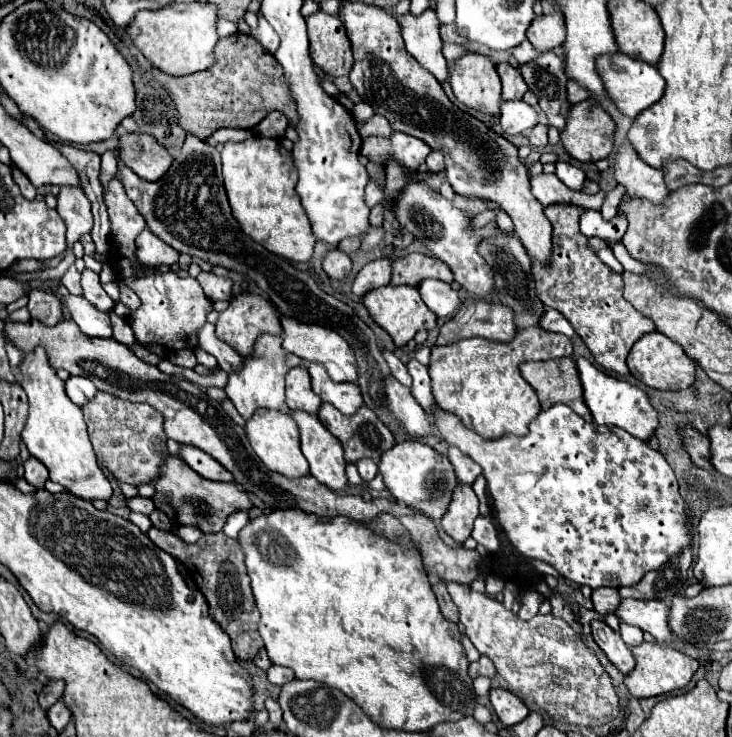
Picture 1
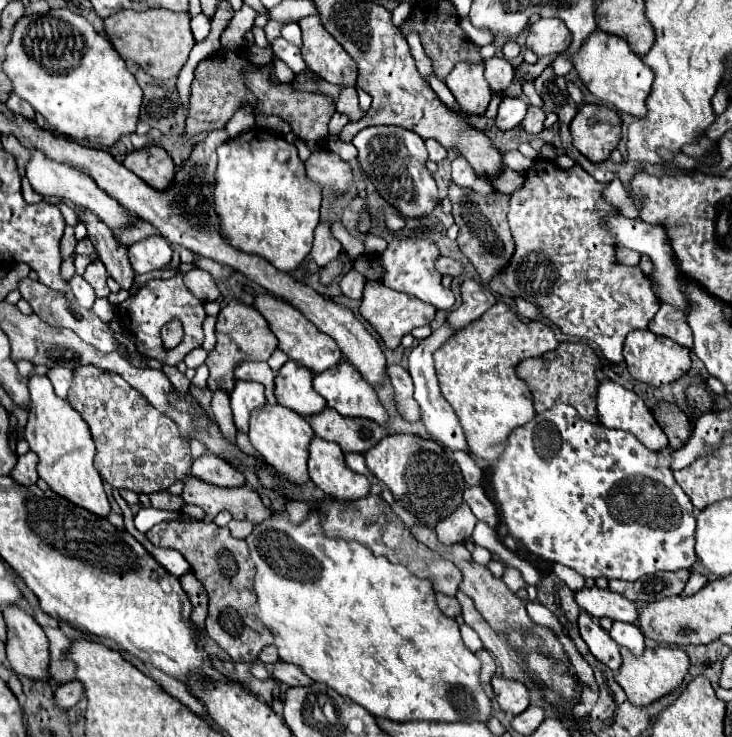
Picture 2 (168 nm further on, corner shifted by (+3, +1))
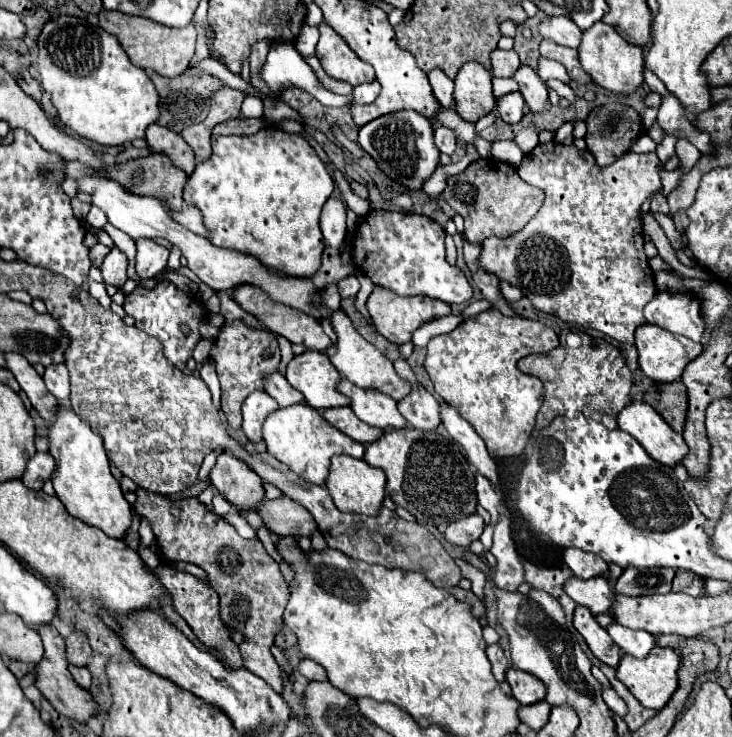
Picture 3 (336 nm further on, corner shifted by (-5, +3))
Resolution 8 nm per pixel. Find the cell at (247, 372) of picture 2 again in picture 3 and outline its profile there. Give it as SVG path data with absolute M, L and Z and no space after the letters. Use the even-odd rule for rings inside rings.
M279 372L271 374L271 378L267 378L265 390L267 390L269 396L273 396L273 398L279 402L281 408L283 408L283 406L303 404L303 402L305 402L303 394L301 394L299 390L295 390L295 388L285 380L285 376L281 376Z

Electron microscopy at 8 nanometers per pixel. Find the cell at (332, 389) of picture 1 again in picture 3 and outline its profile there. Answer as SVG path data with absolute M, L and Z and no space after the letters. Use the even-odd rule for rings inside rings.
M347 378L341 380L339 390L351 398L351 408L359 416L359 420L363 420L371 426L383 428L383 430L407 426L407 420L399 414L397 402L391 396L387 396L379 390L359 388L353 382L349 382Z

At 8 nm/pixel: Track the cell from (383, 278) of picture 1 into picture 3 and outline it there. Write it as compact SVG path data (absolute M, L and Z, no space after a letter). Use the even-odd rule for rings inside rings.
M349 276L337 284L337 290L341 298L353 298L359 292L359 282L355 276Z

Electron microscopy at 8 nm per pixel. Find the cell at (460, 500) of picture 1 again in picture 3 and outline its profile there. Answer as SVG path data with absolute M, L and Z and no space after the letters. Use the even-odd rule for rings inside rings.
M473 514L473 516L467 516L463 520L457 520L457 522L449 524L447 530L445 530L445 538L453 546L469 548L469 544L481 536L483 528L485 528L483 518L479 514Z

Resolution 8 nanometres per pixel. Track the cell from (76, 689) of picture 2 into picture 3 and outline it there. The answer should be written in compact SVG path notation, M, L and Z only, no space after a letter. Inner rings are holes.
M69 664L69 672L73 674L73 678L75 678L75 682L77 682L79 686L83 686L83 688L89 688L89 686L91 686L91 674L89 674L89 670L87 670L85 666L79 668L79 666Z

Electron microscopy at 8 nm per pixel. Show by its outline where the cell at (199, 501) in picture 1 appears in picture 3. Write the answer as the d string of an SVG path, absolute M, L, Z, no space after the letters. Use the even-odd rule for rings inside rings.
M287 496L277 500L263 500L263 504L259 506L259 514L263 516L267 528L281 536L311 538L317 530L317 522L311 512L307 512L305 506Z

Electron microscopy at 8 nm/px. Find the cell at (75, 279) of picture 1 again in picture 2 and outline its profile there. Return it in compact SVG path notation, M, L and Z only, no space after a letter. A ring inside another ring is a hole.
M73 276L71 280L69 280L69 286L71 286L71 292L73 292L73 296L77 298L77 302L83 306L83 308L91 308L93 306L93 302L95 302L95 292L93 292L93 288L81 278L81 276Z

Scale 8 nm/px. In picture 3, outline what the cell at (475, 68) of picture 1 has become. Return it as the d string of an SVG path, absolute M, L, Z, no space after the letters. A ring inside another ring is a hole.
M467 62L461 66L455 78L455 112L475 124L495 108L495 96L491 90L491 72L479 66L479 62Z

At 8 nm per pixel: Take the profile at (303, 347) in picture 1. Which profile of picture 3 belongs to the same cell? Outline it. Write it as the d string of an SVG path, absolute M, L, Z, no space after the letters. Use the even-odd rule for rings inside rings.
M241 284L233 290L233 300L249 314L253 314L261 324L265 324L271 332L275 334L281 334L285 336L289 342L293 344L303 344L307 346L309 350L327 350L331 346L331 340L329 336L323 332L321 328L321 322L303 314L301 310L297 308L291 308L291 306L285 306L285 304L279 304L279 302L271 302L271 298L267 298L267 294L263 294L263 290L251 286L251 284Z

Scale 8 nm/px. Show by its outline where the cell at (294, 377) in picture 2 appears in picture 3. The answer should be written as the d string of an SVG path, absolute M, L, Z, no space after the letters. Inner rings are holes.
M307 350L295 356L287 366L287 380L317 410L349 406L349 398L337 390L341 374L323 352Z

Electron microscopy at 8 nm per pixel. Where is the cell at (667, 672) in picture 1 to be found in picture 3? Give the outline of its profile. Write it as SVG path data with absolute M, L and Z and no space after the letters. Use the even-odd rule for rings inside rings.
M655 646L647 658L643 660L637 660L637 658L631 658L631 656L623 656L619 666L617 666L617 680L621 680L629 692L645 706L645 708L651 708L651 710L661 710L671 694L677 690L677 668L679 668L679 656L675 650L671 648L661 648L661 646Z

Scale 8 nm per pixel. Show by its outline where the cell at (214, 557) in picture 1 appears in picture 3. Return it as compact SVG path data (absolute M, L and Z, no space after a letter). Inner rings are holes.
M137 488L135 494L137 502L133 508L151 522L161 562L191 562L207 572L209 582L221 600L223 622L245 636L245 642L239 646L245 668L263 678L275 692L281 694L281 668L271 654L271 646L275 634L283 628L281 616L289 602L289 584L281 576L277 562L265 552L259 540L241 538L227 520L217 516L197 498L169 500L167 496L149 492L145 488Z

